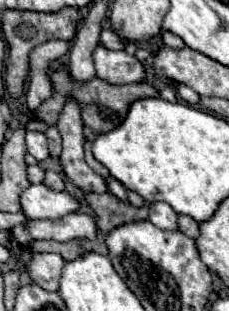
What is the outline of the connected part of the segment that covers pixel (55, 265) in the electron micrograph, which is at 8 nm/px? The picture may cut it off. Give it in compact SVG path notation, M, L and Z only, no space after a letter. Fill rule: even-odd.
M37 253L33 255L29 263L29 275L45 291L59 291L59 279L61 279L63 265L65 261L61 255Z

